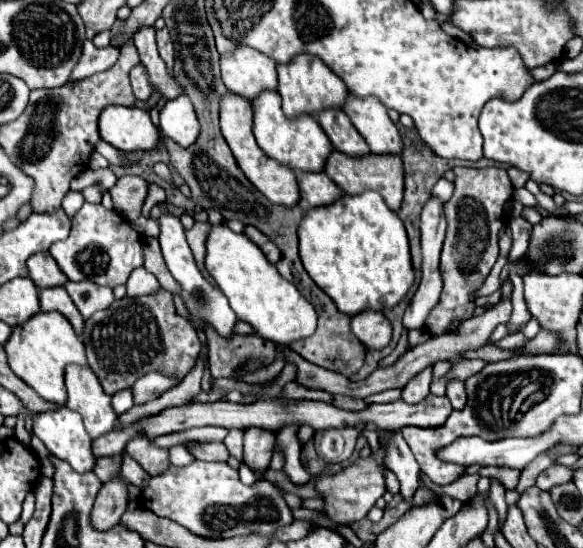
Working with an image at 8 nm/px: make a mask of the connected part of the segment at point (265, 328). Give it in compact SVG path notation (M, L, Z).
M224 223L212 225L206 237L206 271L216 285L226 293L230 307L240 321L250 323L258 335L274 343L290 343L306 339L316 329L316 311L300 295L300 291L288 283L278 269L264 257L264 253L246 237L230 231Z

